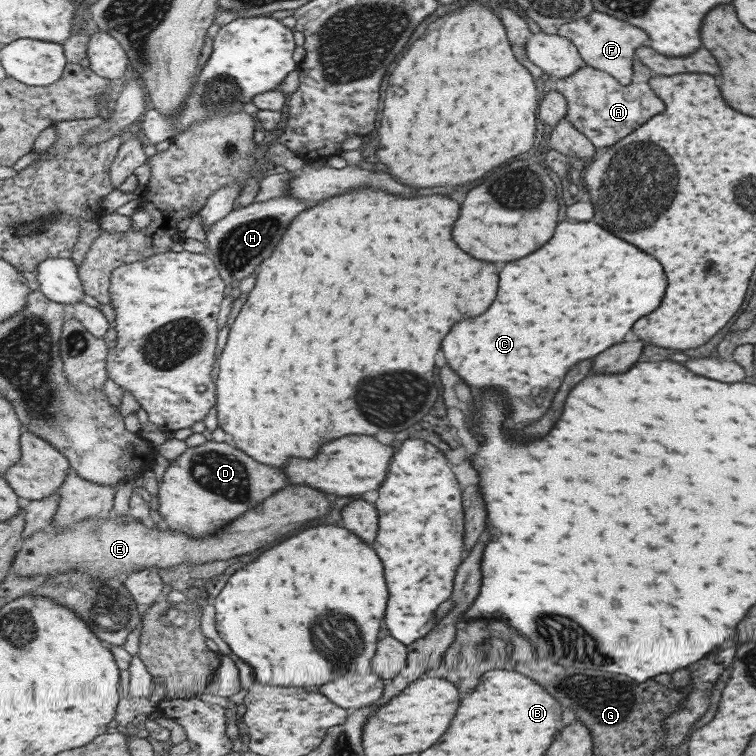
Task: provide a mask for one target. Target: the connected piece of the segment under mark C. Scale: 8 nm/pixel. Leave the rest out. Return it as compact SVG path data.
M561 222L559 230L555 234L555 238L543 246L543 250L537 250L535 254L531 254L529 258L523 258L519 262L511 262L511 266L505 266L501 270L501 288L499 288L499 298L495 300L495 306L491 306L491 310L487 310L487 314L483 318L475 318L471 322L463 322L459 326L455 326L455 330L451 330L451 334L447 336L447 342L443 342L443 350L445 356L449 360L449 366L471 386L475 386L477 390L499 390L509 398L509 412L507 412L507 420L503 424L503 428L517 428L519 424L531 424L537 422L551 406L559 386L563 384L565 376L569 374L569 370L573 366L577 366L579 362L597 356L599 352L607 350L613 344L623 342L625 334L631 330L633 322L639 320L641 316L653 312L659 304L661 304L661 296L665 292L665 276L661 272L661 266L655 262L655 258L651 258L649 254L637 250L635 246L611 236L609 232L605 232L601 226L593 224L593 222Z

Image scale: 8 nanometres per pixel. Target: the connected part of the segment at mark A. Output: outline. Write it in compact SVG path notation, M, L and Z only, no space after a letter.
M635 58L633 62L633 80L625 86L617 82L610 74L595 70L591 66L579 68L573 76L555 80L555 86L567 97L568 119L587 135L595 148L603 148L621 141L623 137L634 132L651 116L663 112L663 102L655 98L649 88L648 80L655 72Z

